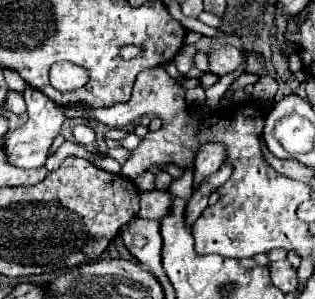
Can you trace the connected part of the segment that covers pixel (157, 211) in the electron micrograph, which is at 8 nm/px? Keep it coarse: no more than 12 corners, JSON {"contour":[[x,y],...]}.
{"contour":[[170,191],[140,193],[142,219],[164,219],[172,209]]}

